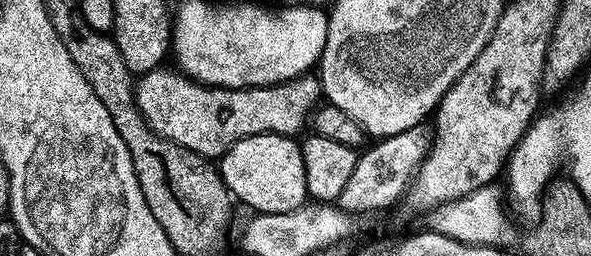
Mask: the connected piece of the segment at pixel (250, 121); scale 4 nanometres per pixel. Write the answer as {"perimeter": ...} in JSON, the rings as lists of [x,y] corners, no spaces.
{"perimeter":[[[298,76],[278,85],[251,87],[232,91],[233,97],[233,135],[234,139],[257,134],[281,134],[294,137],[306,126],[319,99],[319,82],[316,77]]]}

